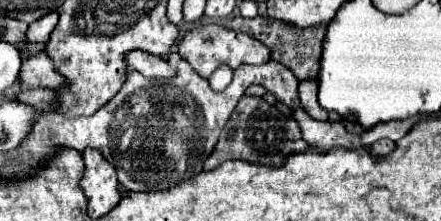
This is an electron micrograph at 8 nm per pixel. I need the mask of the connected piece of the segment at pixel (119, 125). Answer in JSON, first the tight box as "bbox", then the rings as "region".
{"bbox":[19,53,415,192],"region":[[[171,53],[167,61],[177,70],[175,78],[157,80],[145,78],[139,72],[129,72],[117,96],[113,96],[113,100],[109,100],[109,104],[105,104],[95,116],[67,120],[57,112],[43,114],[33,126],[33,130],[19,144],[21,152],[25,152],[29,158],[25,174],[31,174],[31,170],[35,172],[43,160],[49,160],[51,154],[61,148],[75,148],[83,152],[91,146],[97,148],[113,164],[119,174],[119,184],[123,188],[133,192],[173,188],[185,178],[189,180],[191,176],[203,170],[203,162],[213,152],[225,122],[229,120],[239,98],[251,84],[263,84],[267,92],[273,92],[279,102],[287,104],[293,110],[293,116],[299,122],[307,144],[321,150],[331,150],[333,146],[343,146],[347,150],[369,148],[379,138],[399,140],[415,124],[415,118],[393,120],[389,124],[377,124],[377,128],[371,128],[363,134],[349,134],[343,124],[335,122],[337,116],[331,116],[331,122],[317,122],[303,110],[299,102],[299,80],[295,78],[295,74],[287,66],[273,60],[261,66],[243,64],[235,70],[233,82],[225,88],[225,92],[213,92],[209,88],[209,82],[201,80],[201,76],[197,76],[197,72],[193,72],[193,68],[178,53]]]}

